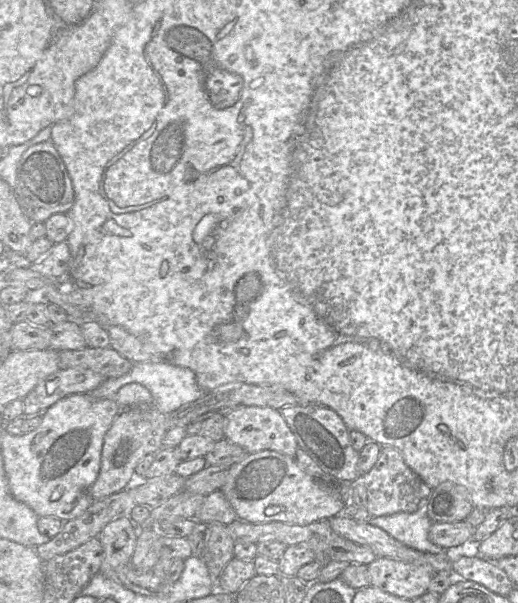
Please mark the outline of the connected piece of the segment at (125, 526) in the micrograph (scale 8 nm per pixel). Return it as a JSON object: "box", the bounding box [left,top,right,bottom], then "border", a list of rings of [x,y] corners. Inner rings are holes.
{"box":[99,516,139,581],"border":[[[129,516],[109,522],[99,533],[103,547],[103,561],[99,572],[116,581],[116,569],[131,562],[135,550],[139,527]]]}

